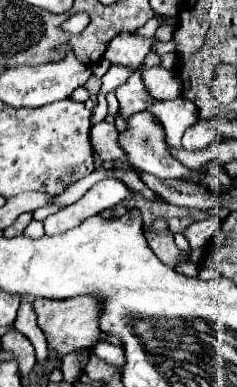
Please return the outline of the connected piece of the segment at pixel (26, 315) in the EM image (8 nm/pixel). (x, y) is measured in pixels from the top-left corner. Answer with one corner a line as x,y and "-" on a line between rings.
20,297
20,309
18,309
18,319
16,319
16,329
30,339
30,343
36,349
38,365
44,369
44,365
48,361
48,343
46,343
46,337
44,337
42,329
36,325
36,313
32,309
30,297

